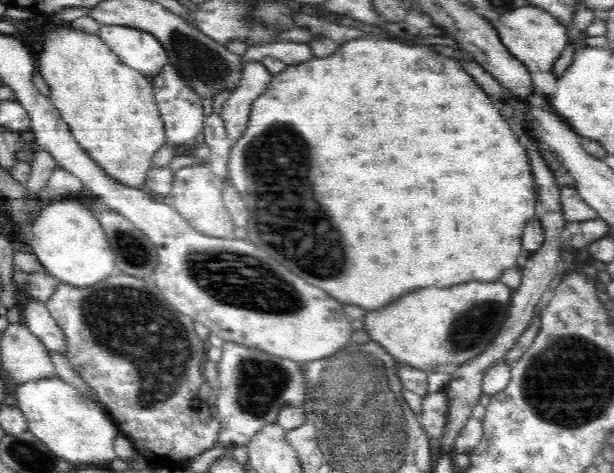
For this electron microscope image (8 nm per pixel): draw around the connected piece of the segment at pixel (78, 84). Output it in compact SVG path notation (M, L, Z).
M75 27L51 28L44 41L43 51L40 53L39 58L36 61L36 66L38 67L38 72L40 72L42 78L44 78L44 82L49 86L49 98L51 103L57 108L62 119L64 119L64 122L70 127L70 131L72 131L72 135L74 135L76 142L84 147L86 153L88 153L90 158L96 162L96 165L104 170L104 173L107 176L114 178L117 182L121 182L121 184L124 184L125 186L130 186L131 188L136 189L142 188L144 182L146 182L146 174L152 170L152 157L165 145L166 142L164 123L161 119L157 102L155 101L155 92L151 80L145 77L141 72L124 66L120 57L106 44L106 42L104 42L104 40L102 40L102 38L100 38L100 35L84 32Z

